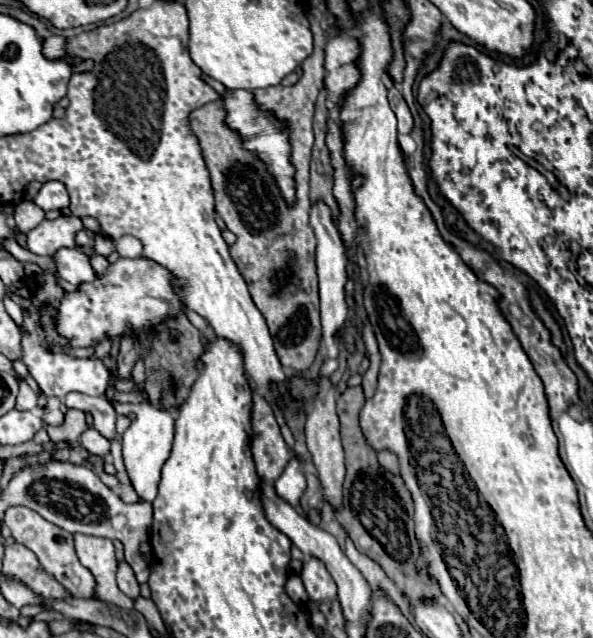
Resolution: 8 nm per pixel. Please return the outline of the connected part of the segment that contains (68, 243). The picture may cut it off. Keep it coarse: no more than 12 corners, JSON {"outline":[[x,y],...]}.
{"outline":[[78,216],[42,220],[28,232],[28,250],[54,256],[74,248]]}

